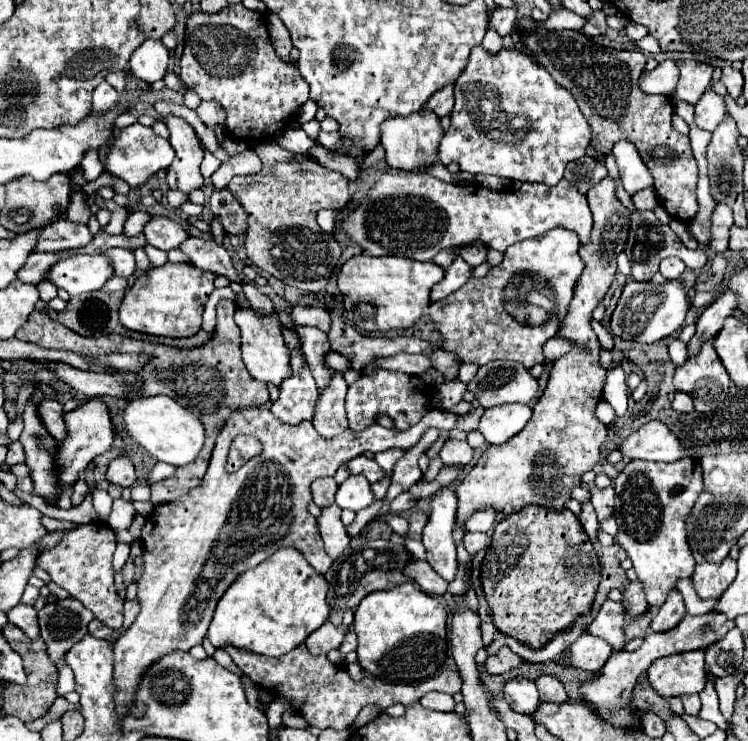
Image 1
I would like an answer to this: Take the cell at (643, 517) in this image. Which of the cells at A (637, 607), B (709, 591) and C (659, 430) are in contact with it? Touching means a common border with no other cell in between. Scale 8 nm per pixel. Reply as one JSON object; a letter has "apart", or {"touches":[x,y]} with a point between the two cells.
{"A":{"touches":[643,591]},"B":{"touches":[693,570]},"C":{"touches":[651,460]}}

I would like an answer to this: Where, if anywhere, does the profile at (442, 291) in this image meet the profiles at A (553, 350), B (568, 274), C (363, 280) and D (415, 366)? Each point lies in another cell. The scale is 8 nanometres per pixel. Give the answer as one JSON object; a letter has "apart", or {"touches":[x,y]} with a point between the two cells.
{"A":"apart","B":{"touches":[453,292]},"C":{"touches":[436,283]},"D":"apart"}

